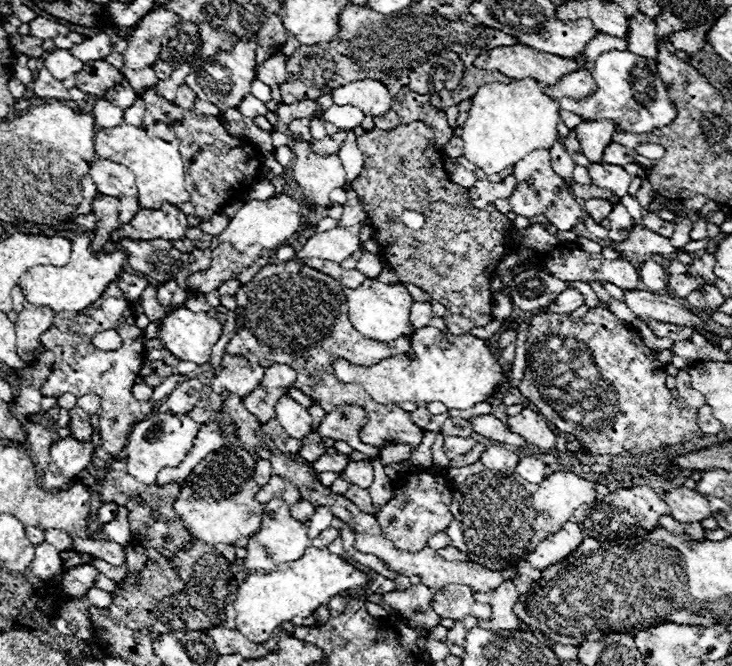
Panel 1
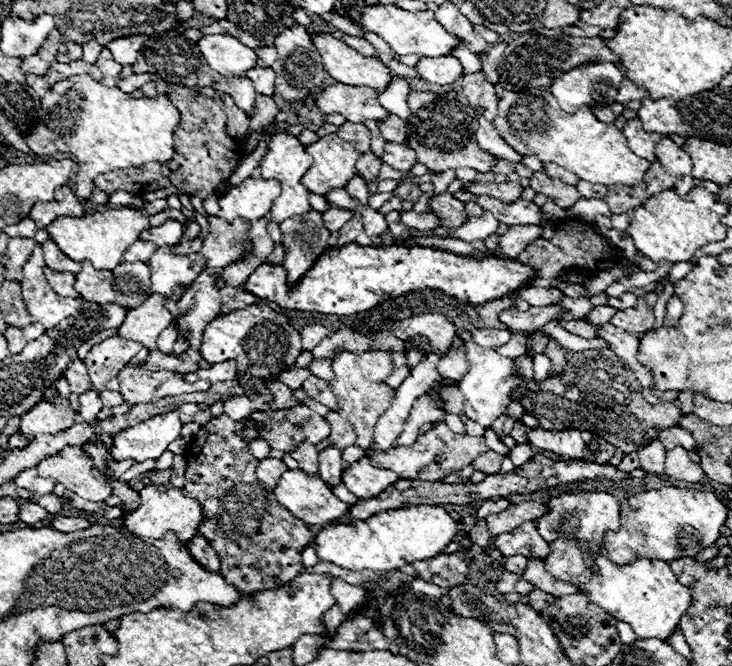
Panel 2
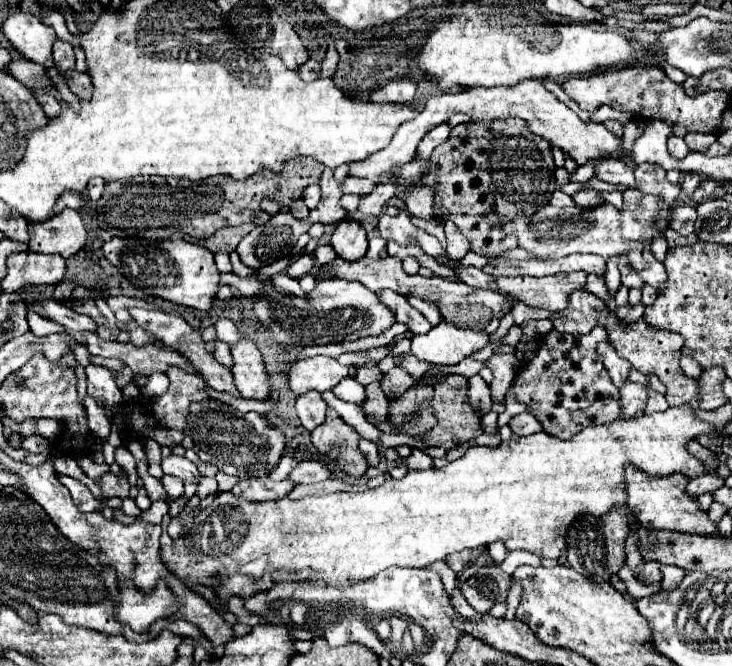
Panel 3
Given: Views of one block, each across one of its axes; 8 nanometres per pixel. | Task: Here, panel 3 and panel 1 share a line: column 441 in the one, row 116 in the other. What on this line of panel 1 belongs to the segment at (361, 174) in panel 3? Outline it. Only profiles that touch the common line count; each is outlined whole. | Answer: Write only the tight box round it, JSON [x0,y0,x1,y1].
[94,98,124,128]

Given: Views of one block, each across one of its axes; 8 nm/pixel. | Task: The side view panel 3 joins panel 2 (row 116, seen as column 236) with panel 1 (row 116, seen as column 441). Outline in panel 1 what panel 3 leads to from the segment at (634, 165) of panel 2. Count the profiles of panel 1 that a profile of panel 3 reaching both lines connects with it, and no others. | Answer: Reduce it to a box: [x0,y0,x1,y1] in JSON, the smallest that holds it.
[462,78,560,174]

